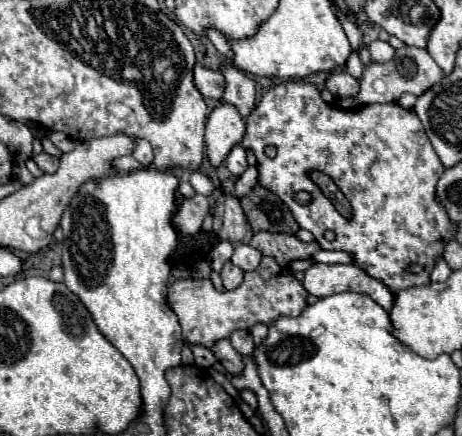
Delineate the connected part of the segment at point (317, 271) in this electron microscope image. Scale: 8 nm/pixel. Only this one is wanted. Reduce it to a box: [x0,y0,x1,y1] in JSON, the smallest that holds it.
[302,263,394,311]

